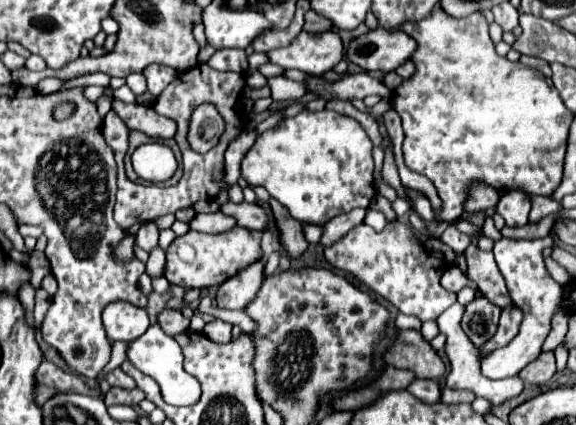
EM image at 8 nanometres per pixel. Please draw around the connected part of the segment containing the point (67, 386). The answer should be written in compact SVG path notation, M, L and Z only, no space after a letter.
M46 359L42 361L36 373L37 383L34 398L39 406L59 392L82 393L82 395L92 395L92 397L100 397L100 399L104 397L102 393L86 387L80 377L76 377L72 373L64 373L63 370Z

